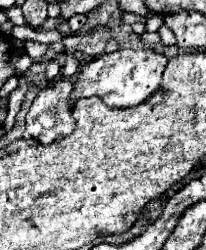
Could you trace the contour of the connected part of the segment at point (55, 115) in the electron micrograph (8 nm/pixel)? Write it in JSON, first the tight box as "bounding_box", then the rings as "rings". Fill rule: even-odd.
{"bounding_box":[26,78,75,144],"rings":[[[62,78],[36,94],[26,114],[26,128],[32,138],[38,138],[42,144],[52,144],[59,136],[66,137],[75,130],[70,108],[72,90],[74,84]]]}

